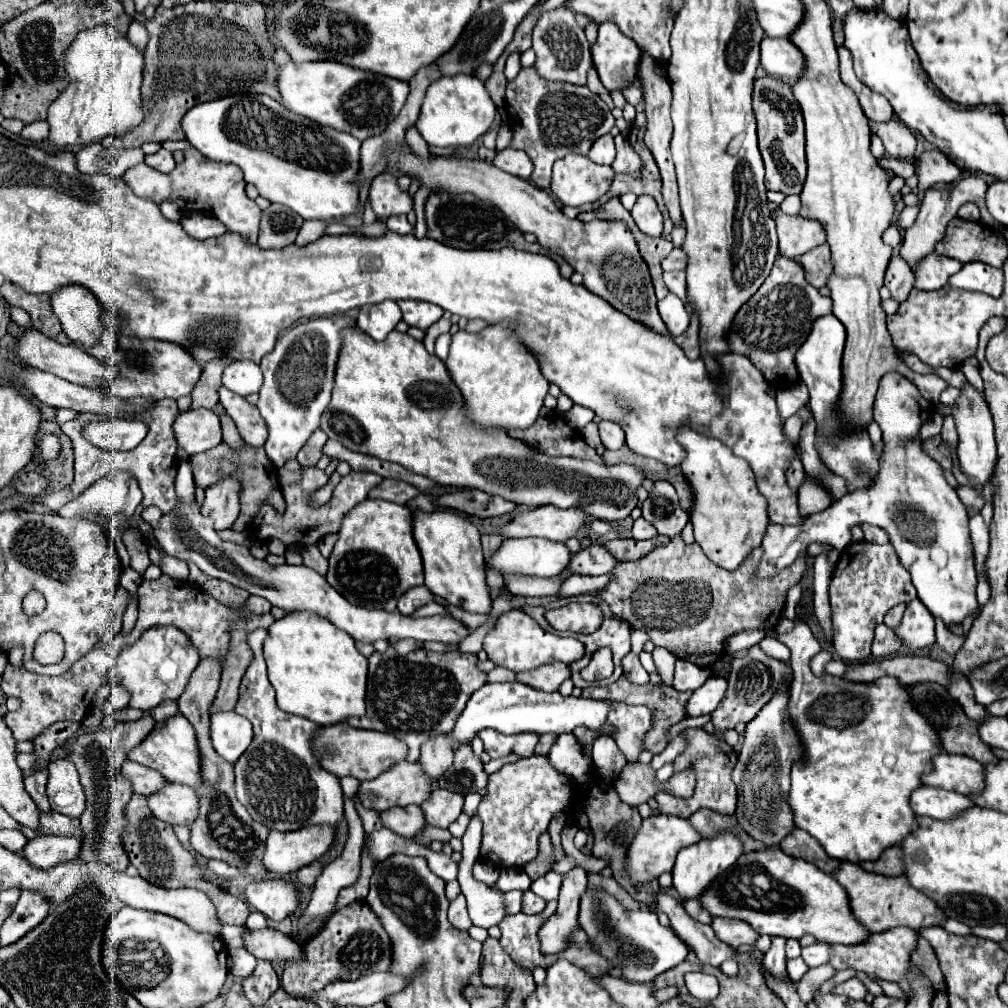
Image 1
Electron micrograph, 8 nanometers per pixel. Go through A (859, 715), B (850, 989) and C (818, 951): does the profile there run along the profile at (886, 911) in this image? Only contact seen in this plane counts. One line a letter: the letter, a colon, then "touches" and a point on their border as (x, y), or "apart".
A: touches (850, 862)
B: apart
C: apart

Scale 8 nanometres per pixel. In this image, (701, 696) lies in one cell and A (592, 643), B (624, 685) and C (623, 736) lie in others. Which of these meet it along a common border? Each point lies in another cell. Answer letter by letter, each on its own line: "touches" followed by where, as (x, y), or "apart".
A: apart
B: touches (686, 704)
C: apart

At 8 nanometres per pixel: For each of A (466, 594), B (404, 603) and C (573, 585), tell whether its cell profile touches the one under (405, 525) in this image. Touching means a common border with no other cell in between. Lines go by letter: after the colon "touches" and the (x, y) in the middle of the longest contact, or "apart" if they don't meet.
A: touches (418, 548)
B: touches (403, 594)
C: apart

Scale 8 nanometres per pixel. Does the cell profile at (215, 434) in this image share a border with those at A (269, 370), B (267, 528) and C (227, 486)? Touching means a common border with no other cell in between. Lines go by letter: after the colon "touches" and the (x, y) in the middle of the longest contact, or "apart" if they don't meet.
A: apart
B: apart
C: apart

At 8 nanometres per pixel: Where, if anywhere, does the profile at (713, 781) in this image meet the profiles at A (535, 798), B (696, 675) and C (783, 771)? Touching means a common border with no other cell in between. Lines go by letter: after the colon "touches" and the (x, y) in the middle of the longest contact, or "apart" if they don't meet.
A: apart
B: apart
C: touches (736, 789)

